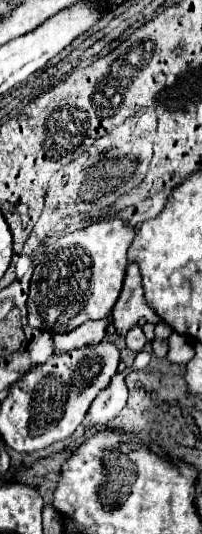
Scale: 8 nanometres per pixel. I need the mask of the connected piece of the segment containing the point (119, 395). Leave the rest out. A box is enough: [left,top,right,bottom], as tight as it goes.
[89,369,129,429]

